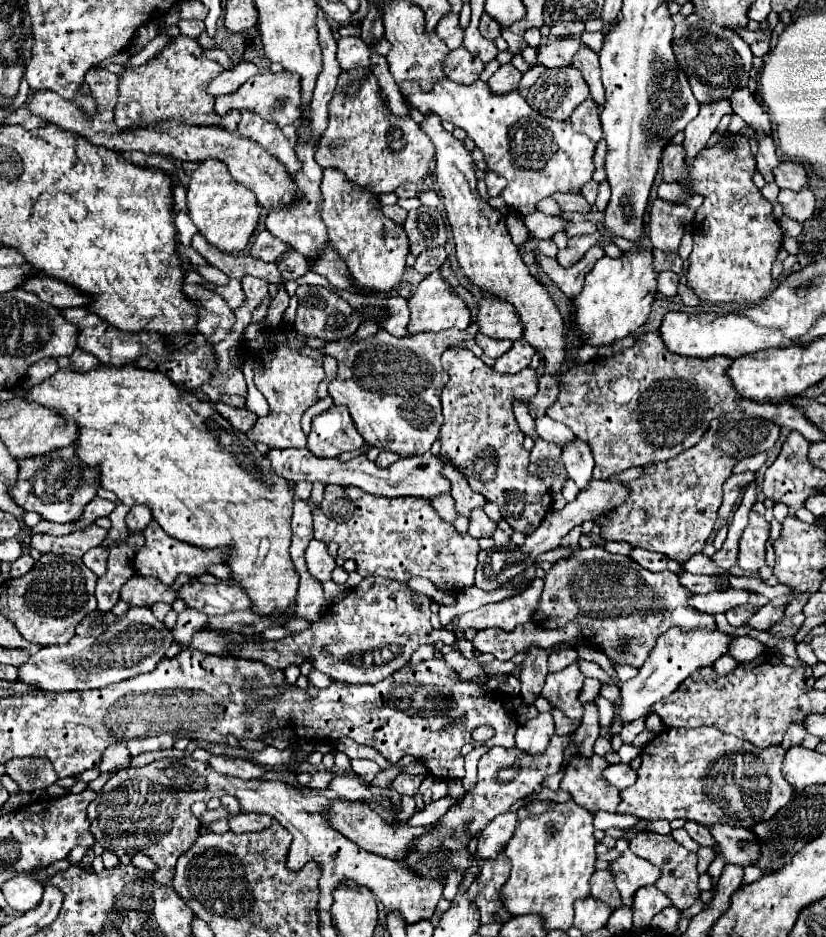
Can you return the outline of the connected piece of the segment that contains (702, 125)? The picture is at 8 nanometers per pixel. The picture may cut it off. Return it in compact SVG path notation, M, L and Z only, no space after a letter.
M712 101L708 105L700 105L700 113L686 125L684 129L684 143L682 147L686 149L686 165L690 165L696 155L706 147L710 135L714 133L716 125L720 123L722 115L730 113L730 101Z

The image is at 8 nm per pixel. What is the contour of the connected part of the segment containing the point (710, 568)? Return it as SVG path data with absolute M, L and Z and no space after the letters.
M697 553L684 565L684 569L694 574L721 575L722 570L716 566L710 557Z

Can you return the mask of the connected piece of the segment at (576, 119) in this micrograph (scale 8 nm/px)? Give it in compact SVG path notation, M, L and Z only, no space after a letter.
M586 99L572 115L570 115L570 125L578 133L588 135L594 143L602 139L602 129L600 129L600 109L592 99Z

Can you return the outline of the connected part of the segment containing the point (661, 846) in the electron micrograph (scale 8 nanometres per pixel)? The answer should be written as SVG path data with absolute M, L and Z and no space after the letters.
M640 831L632 835L630 839L630 851L638 857L644 857L652 865L660 869L660 877L656 881L656 887L672 901L672 905L680 911L692 907L700 901L700 889L698 889L698 871L696 871L696 853L684 849L672 835L658 835L652 831Z

